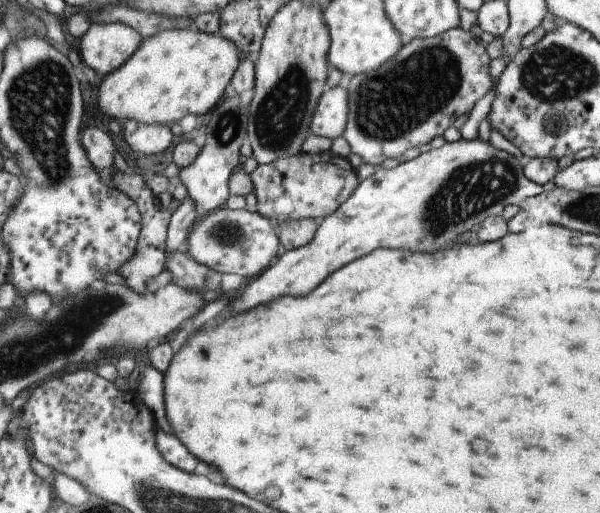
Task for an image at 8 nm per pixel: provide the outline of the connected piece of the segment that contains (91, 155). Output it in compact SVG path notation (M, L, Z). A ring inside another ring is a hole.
M88 126L80 131L80 144L85 155L95 169L103 169L112 165L112 155L115 148L110 134L99 127Z

